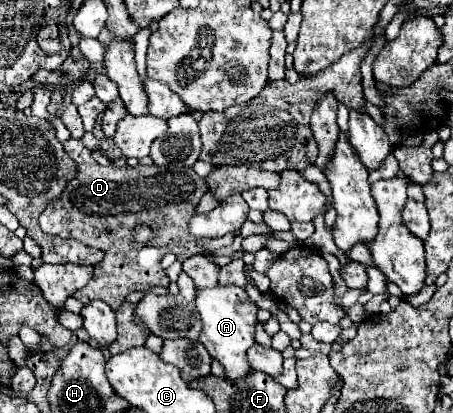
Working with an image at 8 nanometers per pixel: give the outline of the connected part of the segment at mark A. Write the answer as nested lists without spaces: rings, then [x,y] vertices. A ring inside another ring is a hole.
[[[218,285],[214,289],[198,289],[196,307],[198,307],[198,313],[204,323],[200,341],[208,349],[212,359],[222,363],[226,379],[246,377],[252,371],[252,367],[248,363],[248,349],[256,343],[254,331],[258,325],[258,319],[256,319],[258,307],[254,305],[254,301],[240,287],[234,287],[234,285],[220,287]]]

